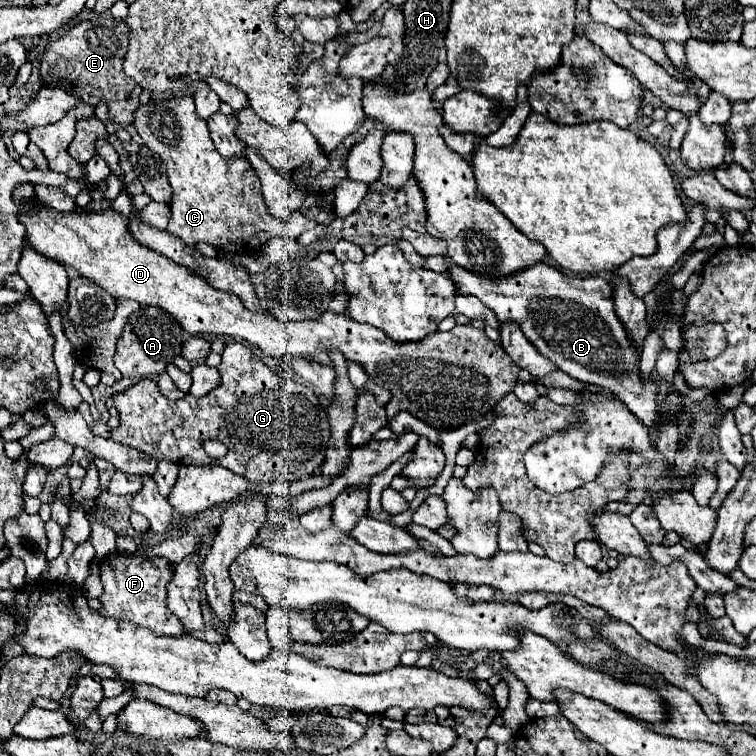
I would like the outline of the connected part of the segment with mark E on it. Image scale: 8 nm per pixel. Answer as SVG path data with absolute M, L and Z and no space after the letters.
M96 17L82 23L76 23L58 39L50 41L46 53L40 59L40 83L44 87L58 87L70 95L80 97L82 103L96 107L100 101L108 105L110 121L120 125L132 123L134 109L138 107L138 97L142 87L136 81L126 77L122 63L128 47L128 31L124 21L112 17Z

